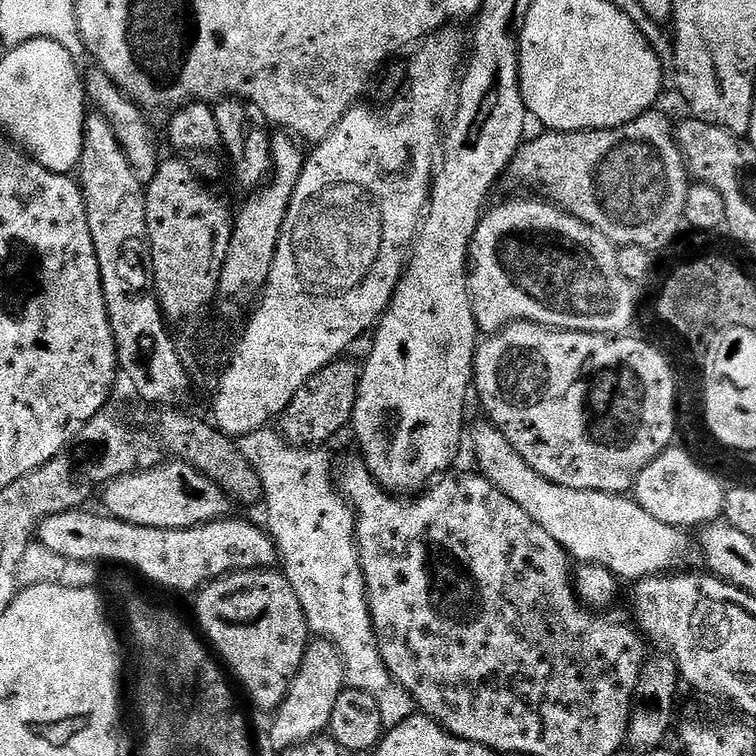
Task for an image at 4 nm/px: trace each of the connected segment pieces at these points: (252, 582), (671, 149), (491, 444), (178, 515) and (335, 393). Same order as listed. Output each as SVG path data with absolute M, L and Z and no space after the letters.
M273 569L232 573L205 585L196 598L196 616L203 630L201 633L209 640L215 653L226 660L225 665L228 668L230 666L238 676L256 707L269 712L276 711L288 696L310 643L308 620L289 580L281 571Z
M653 110L645 112L644 115L634 118L634 122L626 122L617 128L607 128L606 130L594 130L593 132L554 132L545 131L545 136L536 136L520 145L518 154L512 160L510 177L516 184L525 184L528 188L533 188L533 193L547 198L557 208L568 212L574 218L578 218L586 226L598 230L609 242L615 244L617 249L624 247L640 247L642 250L651 254L657 254L679 234L680 228L685 227L684 211L686 210L686 194L690 187L690 173L684 155L680 153L680 145L676 142L676 133L674 131L673 121L668 121L666 117L659 116L659 111Z
M491 422L483 423L476 424L473 428L471 425L470 428L470 444L472 440L472 448L476 451L475 467L480 475L485 476L495 488L502 490L502 494L518 502L518 506L522 506L522 510L526 510L526 514L530 514L530 518L534 518L534 522L538 522L538 526L542 526L542 530L546 530L546 534L550 534L550 538L554 538L554 542L558 542L558 546L562 546L573 561L580 560L576 562L581 565L596 564L613 572L621 581L635 582L644 580L647 576L671 573L679 569L676 567L687 558L687 531L670 526L666 522L658 522L658 518L646 514L646 510L642 510L642 506L638 506L638 502L631 495L574 490L542 478L542 474L535 472L516 453L514 446L510 446L510 442Z
M164 462L158 468L135 472L133 476L120 476L103 485L103 492L103 511L113 520L130 522L134 526L193 528L229 515L228 495L217 484L210 482L206 474L179 462Z
M348 358L327 364L318 374L311 376L294 394L290 406L279 417L278 428L285 440L297 446L324 446L331 436L347 429L352 422L352 411L356 405L356 389L360 386L361 369Z

